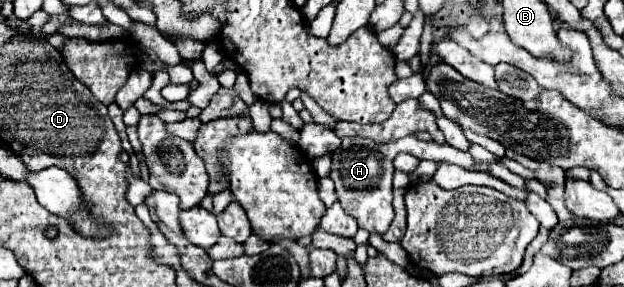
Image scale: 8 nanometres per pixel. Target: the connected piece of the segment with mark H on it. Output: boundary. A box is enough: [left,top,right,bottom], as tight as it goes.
[332,135,476,235]

